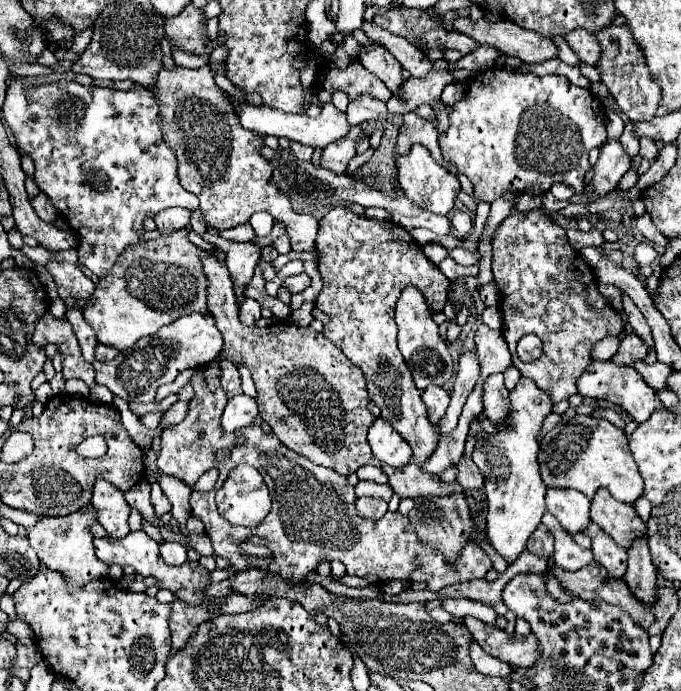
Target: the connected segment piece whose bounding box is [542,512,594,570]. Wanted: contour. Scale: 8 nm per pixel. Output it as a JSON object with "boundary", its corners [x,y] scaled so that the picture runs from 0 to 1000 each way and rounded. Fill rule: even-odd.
{"boundary":[[[802,741],[796,747],[796,758],[814,773],[816,779],[816,787],[814,787],[814,816],[822,819],[822,822],[831,822],[831,825],[852,825],[863,816],[872,813],[869,808],[869,799],[866,796],[858,796],[852,793],[828,767],[825,761],[819,758],[819,753]]]}

